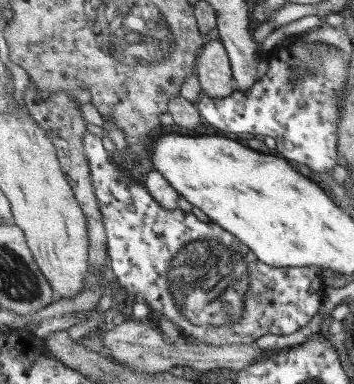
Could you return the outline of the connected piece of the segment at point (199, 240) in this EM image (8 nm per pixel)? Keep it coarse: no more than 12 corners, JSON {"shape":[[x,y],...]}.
{"shape":[[84,144],[119,284],[214,347],[300,331],[320,268],[273,267]]}

